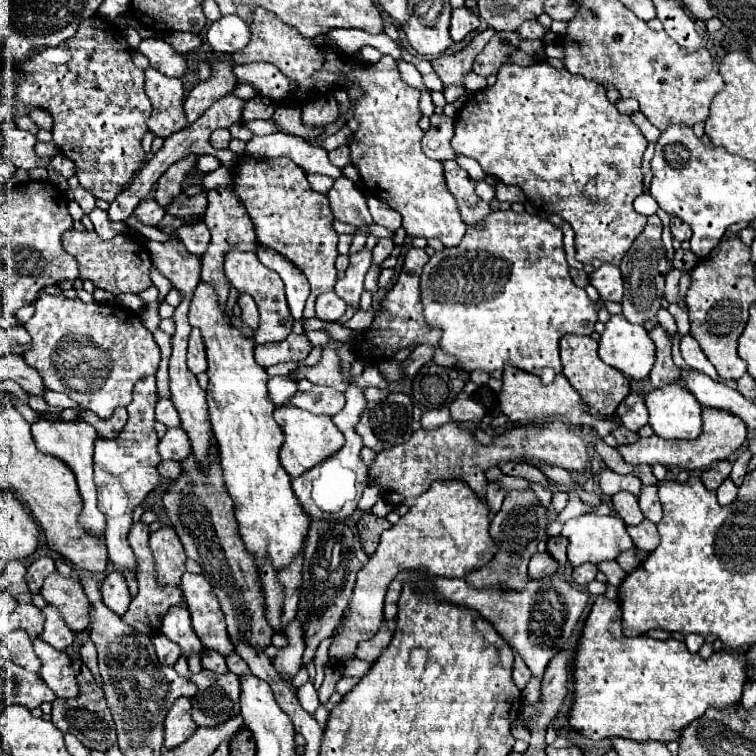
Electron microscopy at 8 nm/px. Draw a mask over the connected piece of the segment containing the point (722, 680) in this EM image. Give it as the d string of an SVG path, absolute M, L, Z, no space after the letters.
M599 595L593 603L593 609L585 621L581 639L577 643L575 661L573 661L573 707L569 711L569 725L577 733L589 739L611 739L623 737L631 741L677 741L679 731L689 725L693 719L699 719L707 707L729 707L739 703L743 685L747 681L743 671L743 659L727 653L713 653L709 659L703 659L699 653L689 653L685 643L677 639L657 641L647 635L625 637L621 633L621 607L617 601Z

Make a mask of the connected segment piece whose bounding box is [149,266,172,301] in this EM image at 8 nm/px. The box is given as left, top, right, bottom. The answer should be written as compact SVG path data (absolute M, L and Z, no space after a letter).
M154 266L151 267L149 276L152 281L152 284L157 289L159 289L160 299L164 301L165 296L168 294L172 287L170 281L167 278L165 278L162 274L160 274Z

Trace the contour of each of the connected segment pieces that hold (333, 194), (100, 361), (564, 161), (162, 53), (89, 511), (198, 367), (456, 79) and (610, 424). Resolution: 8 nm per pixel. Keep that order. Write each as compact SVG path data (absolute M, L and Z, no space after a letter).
M341 175L335 181L335 185L329 189L327 197L331 201L331 211L337 221L343 221L343 223L349 223L355 227L373 223L371 213L367 209L367 199L355 187L355 183L351 179L347 179L345 175Z
M41 295L35 303L35 315L25 323L25 329L33 339L33 347L23 359L29 367L39 371L45 387L69 395L75 403L95 411L103 419L109 419L117 407L127 407L135 381L143 375L155 375L159 367L159 345L151 331L145 329L137 313L123 309L121 305L83 303L77 297L69 299L65 295Z
M535 63L529 67L519 67L519 65L503 65L497 73L497 83L493 87L485 87L481 91L475 91L469 95L467 103L457 111L457 115L453 117L453 127L455 127L455 135L451 139L451 147L465 157L475 159L483 171L487 175L497 177L499 181L503 181L505 185L517 185L525 191L527 199L543 213L553 213L563 217L575 231L575 249L577 249L577 261L581 263L589 263L593 267L601 267L605 263L611 265L619 265L623 255L629 251L629 247L633 245L633 241L637 239L637 235L643 231L647 217L639 215L633 209L633 201L635 197L639 197L643 193L643 171L641 171L641 161L643 161L643 153L647 149L647 139L643 137L643 133L637 129L637 125L623 113L617 111L617 107L613 103L609 103L607 95L605 95L605 87L597 81L585 79L583 75L573 75L567 69L555 69L549 63Z
M143 39L139 51L149 59L151 67L167 77L183 77L187 71L185 57L171 49L169 43L163 39Z
M41 413L37 417L37 421L31 425L31 433L33 439L37 443L37 447L47 453L47 455L55 455L59 459L63 459L75 473L77 483L79 483L79 491L83 497L83 513L81 513L81 527L85 527L91 535L103 537L105 535L105 517L97 507L97 491L95 491L95 483L93 483L93 441L97 437L97 431L93 425L89 425L83 419L73 419L73 421L59 421L59 417L51 415L51 413Z
M193 329L189 335L189 351L187 351L187 369L193 375L199 375L207 369L207 361L205 361L205 347L203 347L203 339L201 339L201 331Z
M487 29L483 33L479 33L463 51L453 53L453 55L441 55L437 59L431 61L435 73L439 75L439 79L443 81L443 85L461 85L463 83L463 75L471 71L475 57L483 51L483 47L487 45L487 41L491 39L495 31Z
M507 363L503 369L501 381L503 381L503 387L499 393L499 411L513 421L535 423L535 421L551 421L551 419L563 419L565 417L565 423L569 423L571 427L581 427L581 425L593 427L602 439L619 425L617 419L613 419L613 421L611 419L599 419L599 417L583 413L579 393L571 387L567 377L563 377L561 373L555 377L555 381L551 385L541 385L537 375L531 375L527 371L517 369L517 367Z

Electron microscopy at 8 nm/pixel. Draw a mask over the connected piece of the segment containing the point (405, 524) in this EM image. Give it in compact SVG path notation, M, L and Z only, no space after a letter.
M435 481L413 507L387 531L381 533L377 551L357 573L349 613L341 621L341 631L329 647L329 657L353 657L359 641L375 635L383 621L383 599L387 585L401 571L421 571L433 577L463 579L475 567L489 563L497 553L497 545L489 535L489 505L463 481Z

